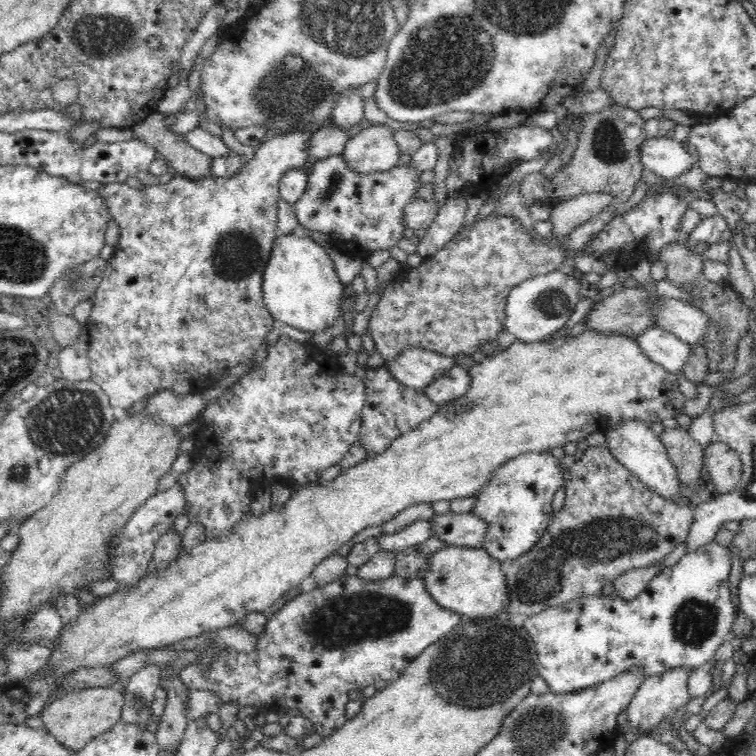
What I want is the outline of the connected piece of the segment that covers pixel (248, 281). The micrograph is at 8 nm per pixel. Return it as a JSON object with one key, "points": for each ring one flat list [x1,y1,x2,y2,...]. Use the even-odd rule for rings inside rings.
{"points":[[288,132,284,135,276,135,272,140,261,143,252,160,247,161,238,171,238,174,232,178,214,177,211,174,206,178,193,181,174,175,174,178,165,184,146,185,140,189,132,188,125,182,115,182,105,184,98,190,98,193,106,199,111,218,120,227,120,238,119,244,114,247,113,256,108,260,100,286,92,297,93,308,84,328,88,330,88,337,90,337,90,342,88,342,90,345,88,359,90,359,90,369,92,370,90,380,98,383,102,391,108,395,110,405,113,408,121,407,128,411,138,400,149,399,152,395,165,391,182,395,202,394,207,388,220,381,229,370,251,360,257,350,262,348,263,339,266,339,268,334,272,332,275,321,263,301,262,280,263,270,270,260,272,246,274,246,277,238,279,184,285,172,303,166,308,159,307,142,312,138,312,134,314,133]]}

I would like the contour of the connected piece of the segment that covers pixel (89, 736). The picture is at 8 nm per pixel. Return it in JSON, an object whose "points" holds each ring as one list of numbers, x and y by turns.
{"points":[[94,687,62,693,38,714,43,727,67,750,82,750,86,743,110,730,120,719,125,695,112,687]]}

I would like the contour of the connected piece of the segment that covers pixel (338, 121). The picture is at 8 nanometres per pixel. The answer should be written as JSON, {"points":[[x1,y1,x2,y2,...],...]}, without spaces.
{"points":[[361,87,350,88,344,90,336,102,333,110,333,126,342,131,350,131,352,128,359,126,360,122,364,119,364,99,360,95]]}

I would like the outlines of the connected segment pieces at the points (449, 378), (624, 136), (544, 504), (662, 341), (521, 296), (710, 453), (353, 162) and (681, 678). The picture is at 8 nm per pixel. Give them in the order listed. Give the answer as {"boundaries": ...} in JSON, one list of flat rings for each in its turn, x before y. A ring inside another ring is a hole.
{"boundaries":[[[455,366,440,379,437,379,424,390,425,394,440,406,465,396,470,389,470,374,462,366]],[[614,102,604,110,584,115,577,147,567,167,564,170,560,167,548,178,541,176,541,171,526,175,520,184,522,203,526,208,532,203,555,203,556,206,562,199,598,191,614,195,618,202,628,200,644,167,640,160,641,144,648,138,644,126,645,120,637,110]],[[530,452,504,464,482,490,476,494,474,513,488,525,484,549,500,561,515,561,541,540,554,512,552,499,556,490,564,489,567,471,552,453]],[[658,326,648,328,638,336,637,343,651,362,674,376,684,369,690,359,691,346]],[[560,270,538,275,514,286,506,298,505,330,524,343,536,343,555,337,555,332,564,328,581,300,580,287,577,275,569,276]],[[714,442,704,447,705,477,715,495,732,492,743,476,739,454,725,442]],[[376,123,352,136,343,155,346,165,356,173,386,172,398,164,400,147,395,140,395,131,387,124]],[[674,668,674,670,666,670,660,676,650,676,644,678,640,683,636,694,625,708,627,712,626,720,618,726,618,731,626,734,630,730,640,730,640,732,648,732,652,728,658,727,660,722,666,718,674,717,677,710,684,709,692,698,687,691,687,682,689,674,694,670,687,668]]]}

